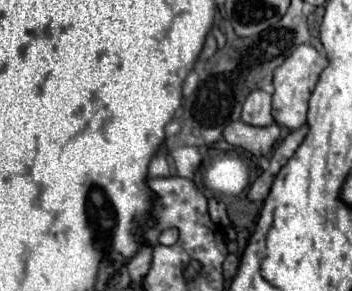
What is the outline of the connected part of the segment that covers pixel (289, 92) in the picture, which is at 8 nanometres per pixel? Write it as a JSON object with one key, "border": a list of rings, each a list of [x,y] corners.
{"border":[[[301,44],[275,70],[275,74],[273,74],[273,86],[275,86],[275,92],[273,92],[273,118],[275,118],[277,124],[281,124],[281,126],[285,126],[289,130],[301,128],[305,124],[309,96],[311,96],[311,92],[315,88],[315,82],[317,82],[321,70],[325,66],[327,66],[325,56],[321,56],[311,44]]]}

